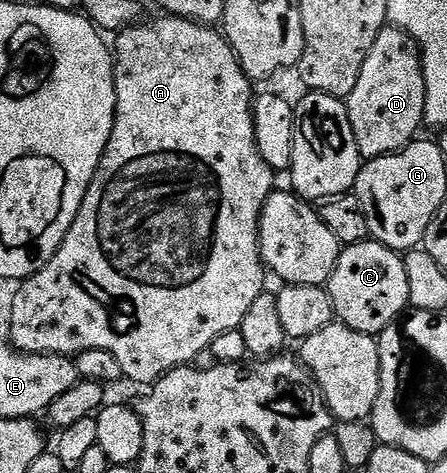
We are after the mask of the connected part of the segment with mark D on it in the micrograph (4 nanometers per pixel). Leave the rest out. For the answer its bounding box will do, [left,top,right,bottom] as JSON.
[345,25,425,160]

